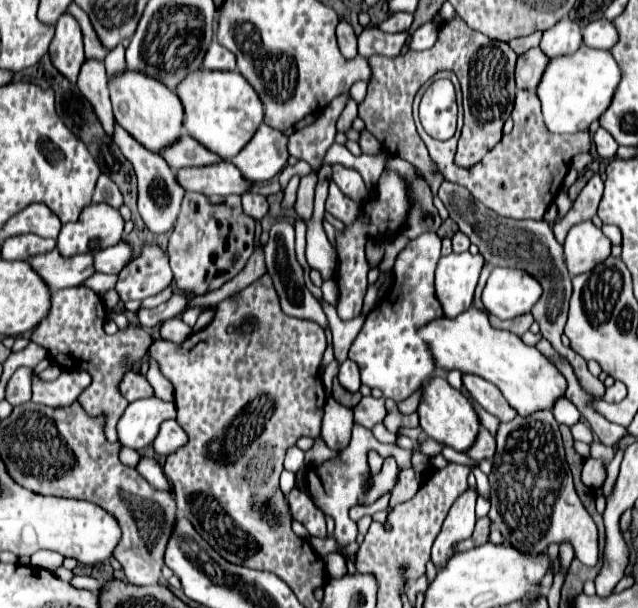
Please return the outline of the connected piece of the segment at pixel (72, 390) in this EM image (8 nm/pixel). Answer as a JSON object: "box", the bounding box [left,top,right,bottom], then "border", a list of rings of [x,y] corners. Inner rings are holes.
{"box":[32,369,92,407],"border":[[[66,369],[56,381],[42,381],[32,373],[32,401],[48,407],[66,407],[72,405],[90,383],[92,377],[88,371]]]}

